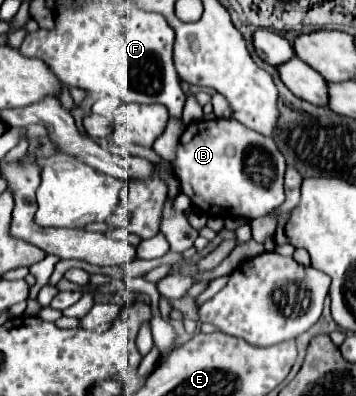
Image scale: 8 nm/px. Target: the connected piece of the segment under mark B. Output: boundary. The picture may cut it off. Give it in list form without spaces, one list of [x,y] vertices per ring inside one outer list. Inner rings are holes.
[[[234,118],[192,122],[180,136],[172,168],[180,180],[180,190],[208,216],[254,220],[284,202],[284,156],[272,138],[246,128]]]

